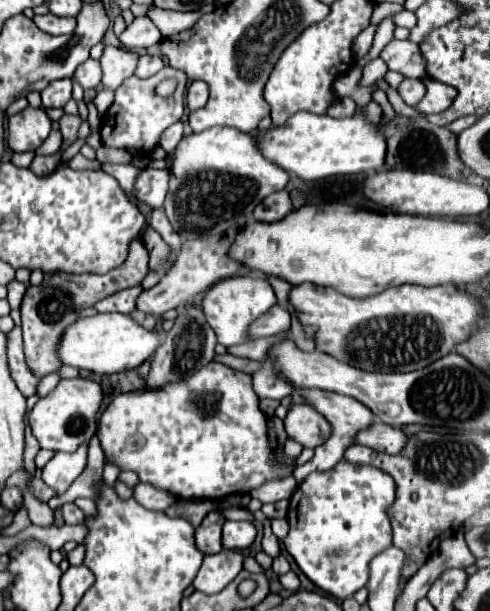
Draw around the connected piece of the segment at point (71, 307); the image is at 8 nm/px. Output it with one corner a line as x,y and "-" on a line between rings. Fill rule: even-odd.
134,240
130,244
130,254
122,266
108,274
46,274
44,282
40,286
30,286
22,300
22,330
24,330
24,354
26,364
38,378
44,378
46,374
56,372
62,362
56,356
56,348
60,342
60,336
68,324
72,324
82,308
94,306
98,300
112,296
120,290
126,290
130,286
138,286
144,276
148,274
148,250
142,242

